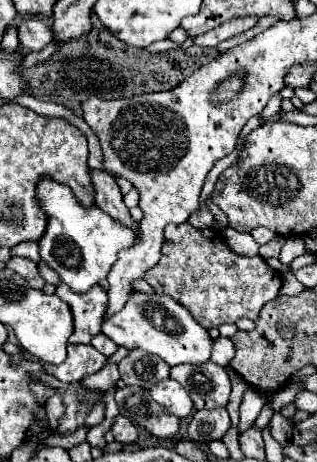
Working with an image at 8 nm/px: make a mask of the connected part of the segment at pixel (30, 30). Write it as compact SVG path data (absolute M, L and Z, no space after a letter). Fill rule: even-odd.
M25 16L19 22L17 32L19 32L19 42L29 50L43 50L53 40L51 38L51 28L45 26L43 22L33 20L31 16Z

